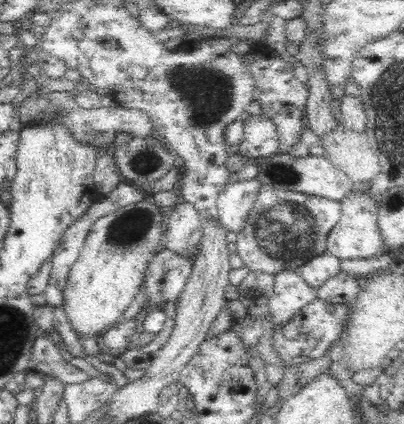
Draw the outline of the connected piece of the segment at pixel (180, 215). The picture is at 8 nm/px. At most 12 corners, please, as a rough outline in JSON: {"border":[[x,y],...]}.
{"border":[[181,200],[166,211],[163,247],[194,262],[203,225]]}

